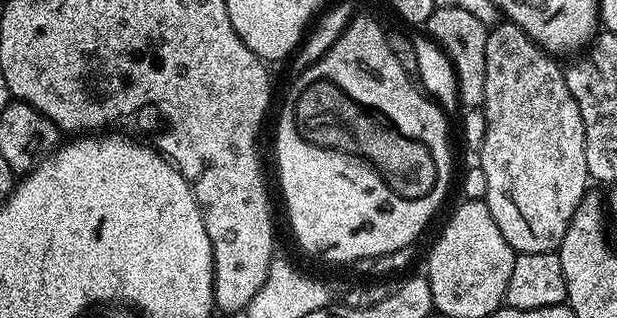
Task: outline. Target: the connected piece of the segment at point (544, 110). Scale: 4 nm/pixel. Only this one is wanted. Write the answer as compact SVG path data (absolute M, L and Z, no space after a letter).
M498 21L489 27L487 37L487 81L483 110L486 117L486 136L479 150L479 165L487 176L485 204L499 225L499 233L507 237L514 251L547 253L560 247L571 217L590 190L587 169L587 149L583 117L571 89L567 89L565 73L560 63L537 44L519 25Z

